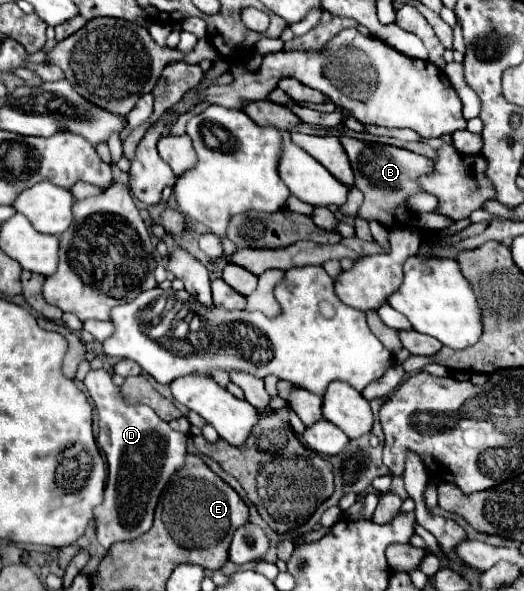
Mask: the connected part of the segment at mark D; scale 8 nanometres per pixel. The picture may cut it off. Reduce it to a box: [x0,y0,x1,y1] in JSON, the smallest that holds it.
[84,370,188,548]

